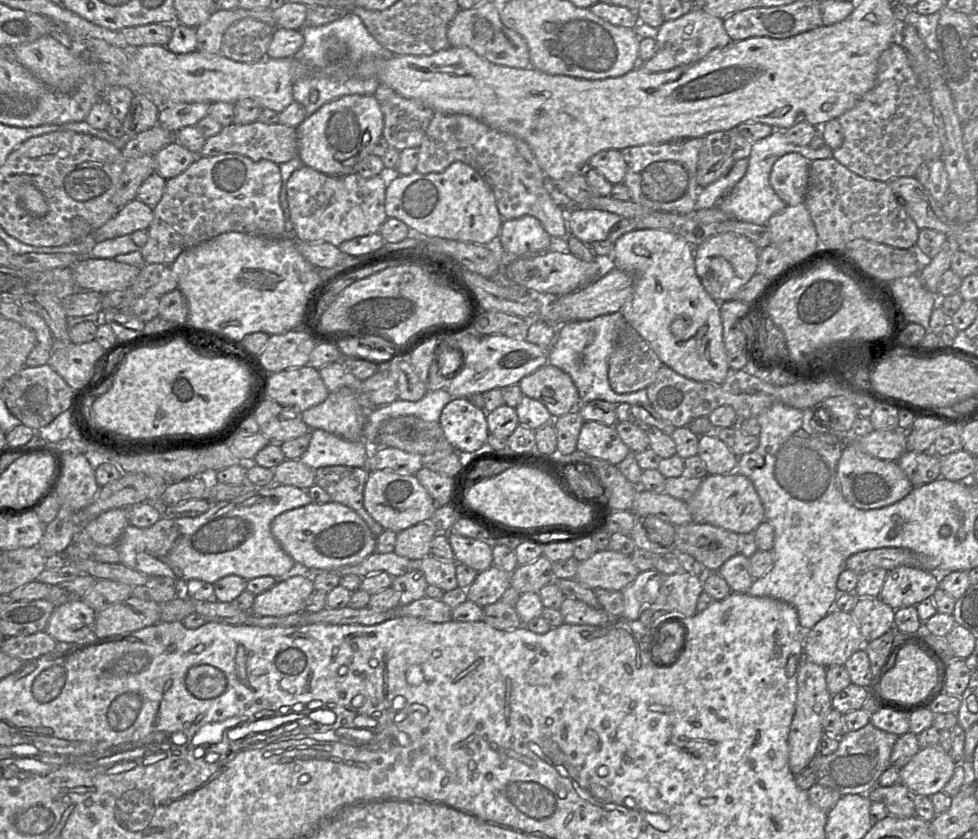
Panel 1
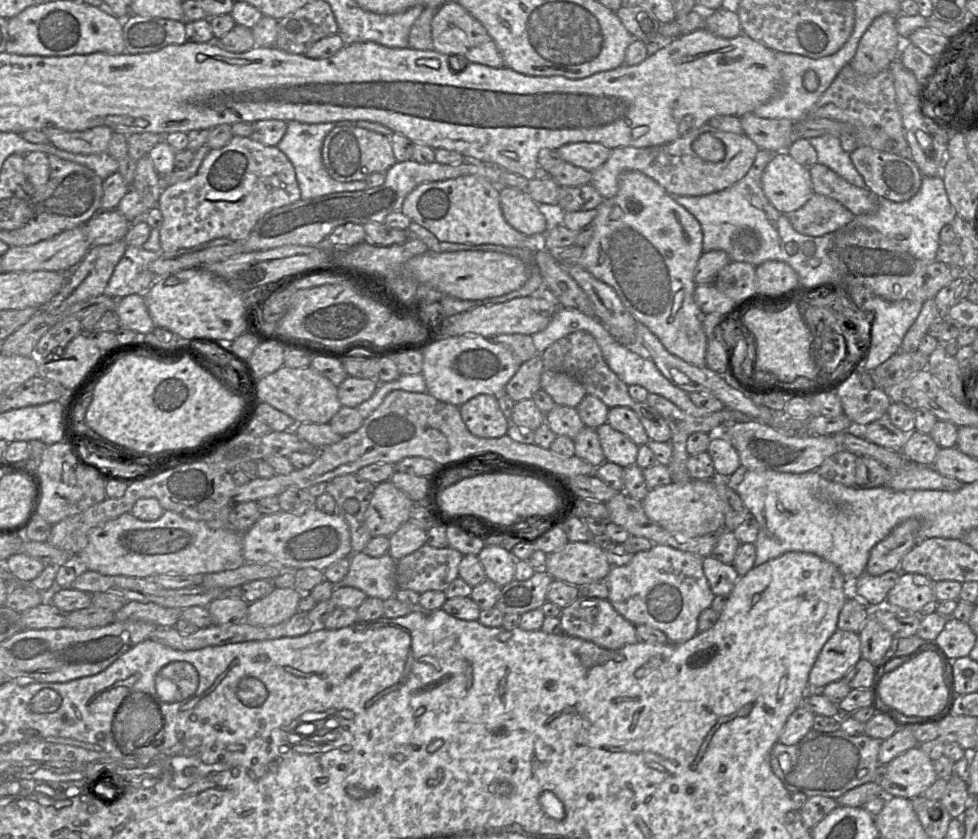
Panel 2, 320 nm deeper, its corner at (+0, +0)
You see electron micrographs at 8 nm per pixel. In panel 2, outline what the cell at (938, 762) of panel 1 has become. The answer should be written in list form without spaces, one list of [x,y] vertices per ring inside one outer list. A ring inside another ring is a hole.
[[[919,746],[910,748],[886,764],[887,772],[880,784],[886,797],[913,799],[921,796],[937,779],[934,761]]]

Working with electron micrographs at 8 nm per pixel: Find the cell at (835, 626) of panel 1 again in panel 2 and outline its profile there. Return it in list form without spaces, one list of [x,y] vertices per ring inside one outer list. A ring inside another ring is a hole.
[[[837,629],[821,649],[809,674],[809,691],[843,679],[862,658],[859,633]]]

